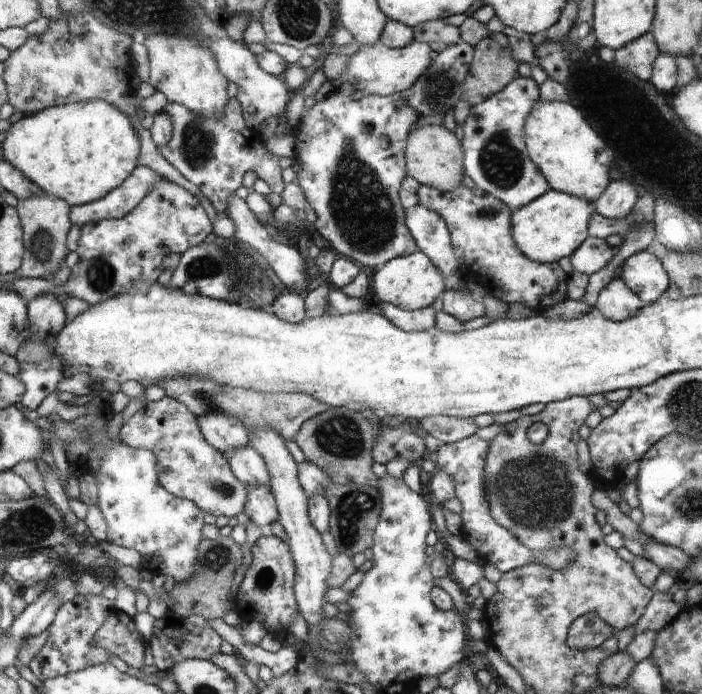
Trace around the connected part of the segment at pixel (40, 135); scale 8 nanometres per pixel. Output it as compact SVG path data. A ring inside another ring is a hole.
M103 99L51 107L14 124L3 146L5 157L35 184L54 197L65 199L74 208L97 202L122 187L137 172L142 156L138 125L121 109Z

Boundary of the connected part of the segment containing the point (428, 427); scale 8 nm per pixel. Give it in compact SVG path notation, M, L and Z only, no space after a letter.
M443 415L427 417L420 422L421 428L424 428L436 440L440 440L442 444L456 443L469 438L479 429L472 419L444 417Z

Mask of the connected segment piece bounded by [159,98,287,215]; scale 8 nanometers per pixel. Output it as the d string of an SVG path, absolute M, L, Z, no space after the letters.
M231 98L229 106L217 120L199 116L179 103L169 102L162 110L173 121L175 132L172 142L168 146L160 146L159 152L198 187L218 215L227 214L229 200L233 199L235 192L242 192L242 184L246 184L246 176L250 176L250 172L256 172L258 179L266 182L273 193L281 194L286 188L282 156L274 156L274 152L270 152L270 144L266 144L267 129L246 124L236 98Z

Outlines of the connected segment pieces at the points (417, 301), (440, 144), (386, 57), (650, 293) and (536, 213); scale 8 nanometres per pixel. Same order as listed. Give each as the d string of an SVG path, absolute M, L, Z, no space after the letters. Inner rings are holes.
M421 251L395 257L374 274L374 284L370 289L379 302L389 303L406 311L416 311L432 306L432 302L444 292L445 277L442 277L436 264Z
M416 126L408 136L405 157L408 176L420 185L440 191L450 191L461 186L462 176L465 174L464 148L455 134L444 126Z
M378 40L373 46L360 46L360 50L350 56L351 60L349 67L345 69L345 74L340 79L330 81L335 90L346 80L352 82L358 96L404 93L409 91L429 70L433 63L434 55L433 49L427 43L411 41L404 47L394 49L389 48L388 45L384 45Z
M646 251L632 254L621 266L621 280L642 300L642 303L650 305L657 303L668 292L670 286L669 274L666 273L661 261Z
M550 189L542 197L526 204L526 207L512 211L513 240L518 249L525 254L529 260L538 263L557 263L560 258L566 258L577 252L585 240L589 238L589 223L593 218L594 208L592 202L581 197L554 191Z

